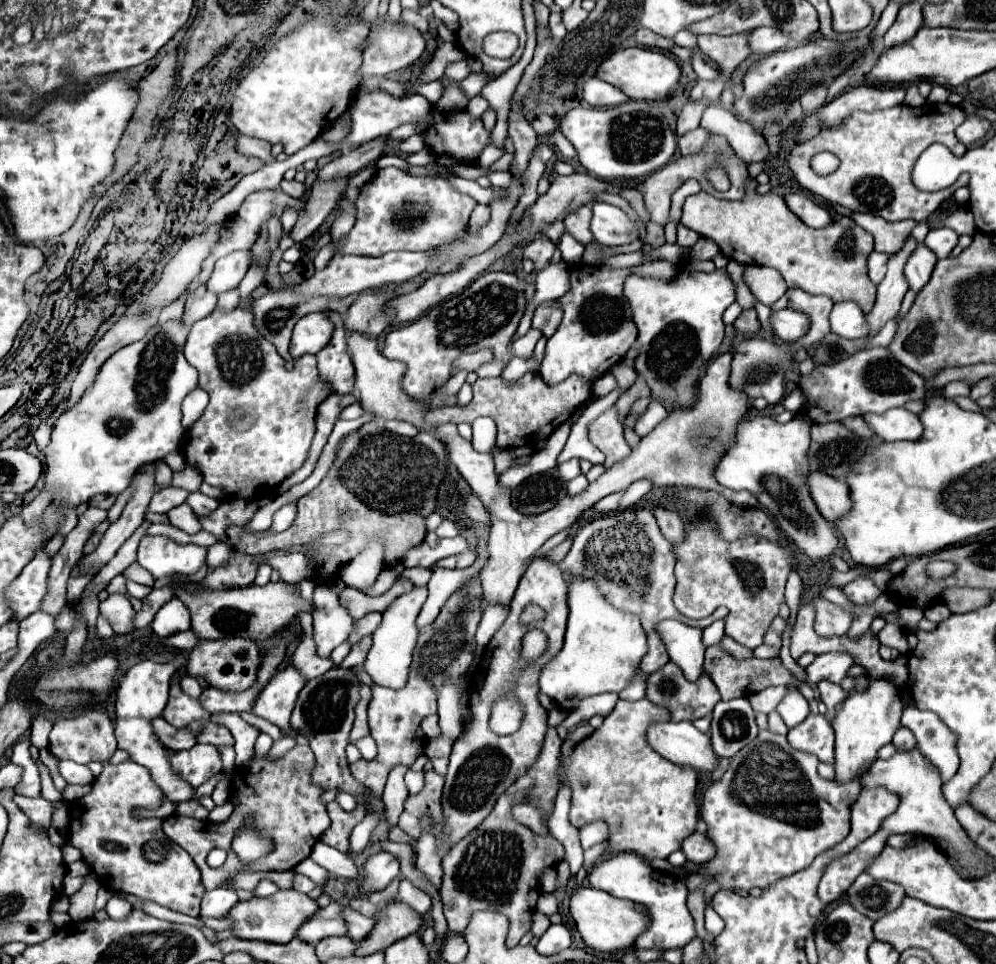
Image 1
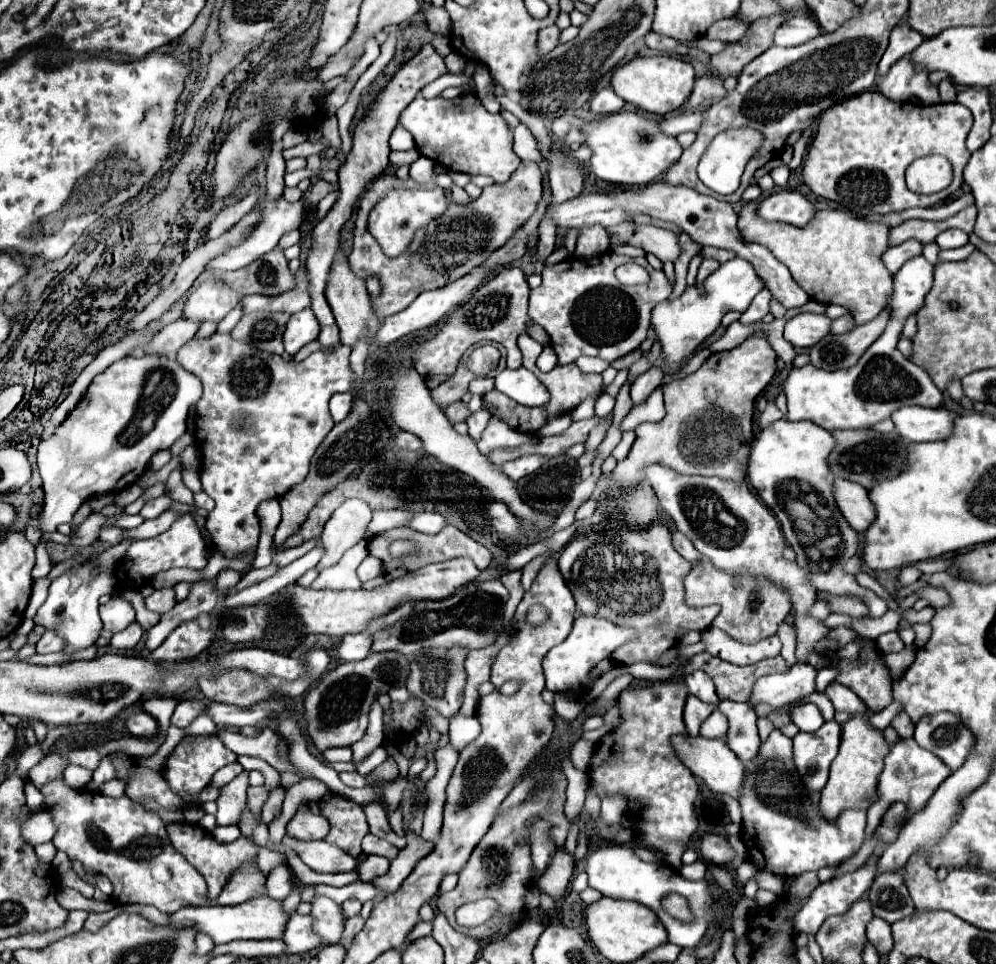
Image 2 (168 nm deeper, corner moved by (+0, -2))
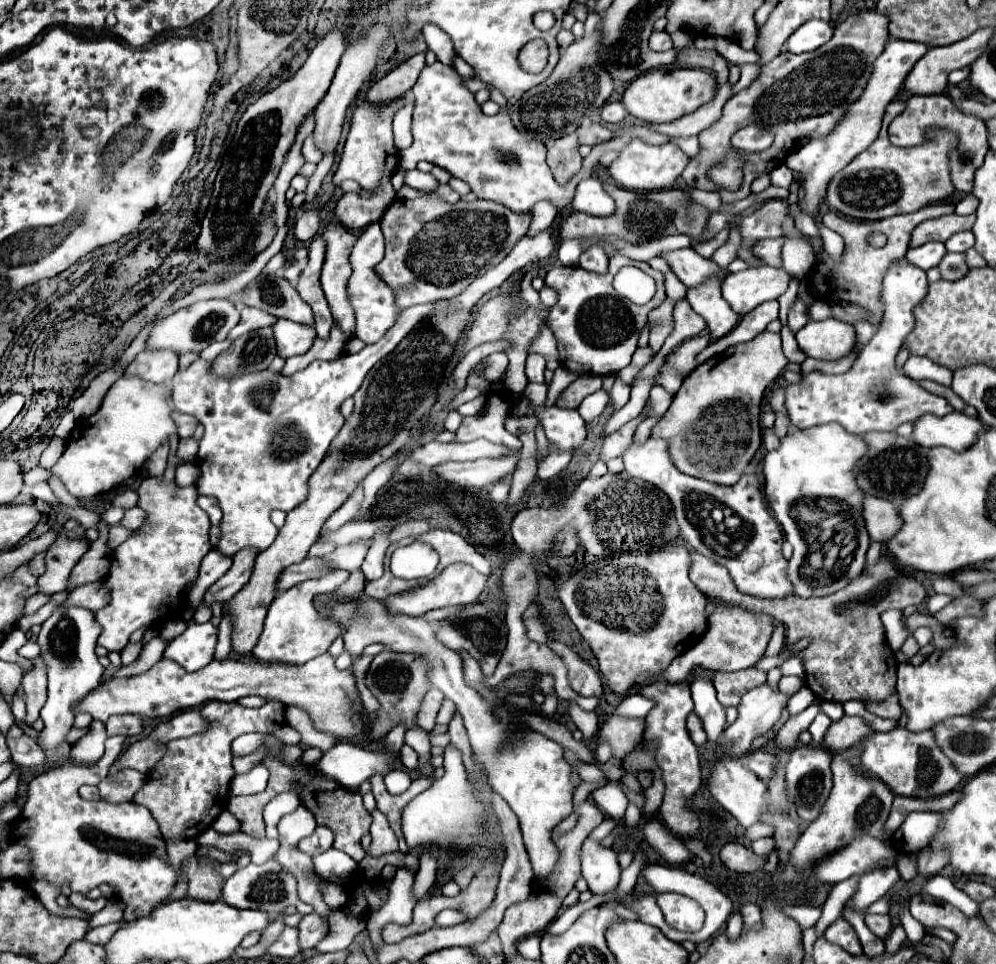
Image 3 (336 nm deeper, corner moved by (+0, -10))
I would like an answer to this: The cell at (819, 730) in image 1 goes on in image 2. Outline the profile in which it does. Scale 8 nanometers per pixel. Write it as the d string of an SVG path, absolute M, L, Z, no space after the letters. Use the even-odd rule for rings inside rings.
M835 720L825 722L817 732L807 734L799 732L793 738L793 760L797 772L801 774L801 782L809 794L821 792L827 784L829 766L837 756L841 740L841 724Z

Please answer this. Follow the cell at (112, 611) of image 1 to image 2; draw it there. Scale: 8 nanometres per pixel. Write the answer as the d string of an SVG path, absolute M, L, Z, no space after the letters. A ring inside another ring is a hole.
M133 622L133 626L127 626L123 632L113 634L111 646L117 650L129 650L129 648L135 648L135 644L141 640L141 636L143 636L141 624Z

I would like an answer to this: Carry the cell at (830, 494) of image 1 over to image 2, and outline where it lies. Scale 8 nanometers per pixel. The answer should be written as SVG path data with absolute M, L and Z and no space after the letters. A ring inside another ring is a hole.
M841 478L835 480L835 500L851 528L857 532L865 532L875 518L873 502L869 500L869 492L855 482L845 482Z

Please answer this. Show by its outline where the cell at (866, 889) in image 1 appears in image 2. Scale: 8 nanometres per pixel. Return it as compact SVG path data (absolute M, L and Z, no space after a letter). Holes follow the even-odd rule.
M901 872L877 876L869 890L869 900L873 904L873 914L889 924L915 914L915 906Z

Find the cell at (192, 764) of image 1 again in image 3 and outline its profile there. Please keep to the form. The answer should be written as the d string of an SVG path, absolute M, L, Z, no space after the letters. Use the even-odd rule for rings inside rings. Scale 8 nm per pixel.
M277 700L261 708L247 708L237 702L205 702L201 714L211 722L209 732L171 740L167 754L149 772L147 782L133 798L133 802L149 808L167 840L199 836L227 808L229 782L235 776L231 768L231 742L237 736L247 732L269 734L285 726L285 704Z

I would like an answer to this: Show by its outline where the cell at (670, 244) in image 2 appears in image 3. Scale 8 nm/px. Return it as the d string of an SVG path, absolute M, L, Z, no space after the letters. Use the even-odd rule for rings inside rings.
M679 248L679 250L669 250L665 254L661 254L661 258L667 260L669 268L675 272L675 276L687 286L687 288L693 288L697 284L701 284L707 276L719 272L723 274L723 270L707 260L707 258L701 258L693 248Z

